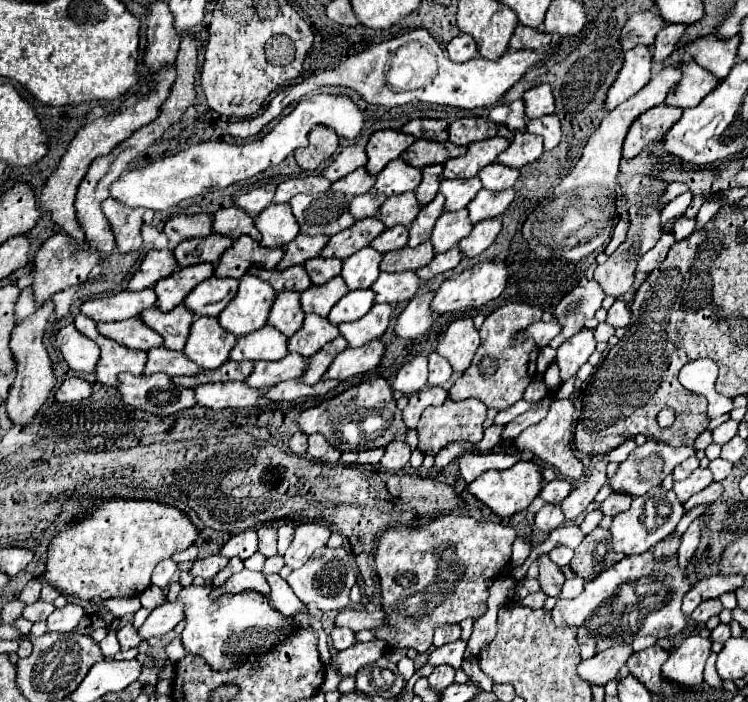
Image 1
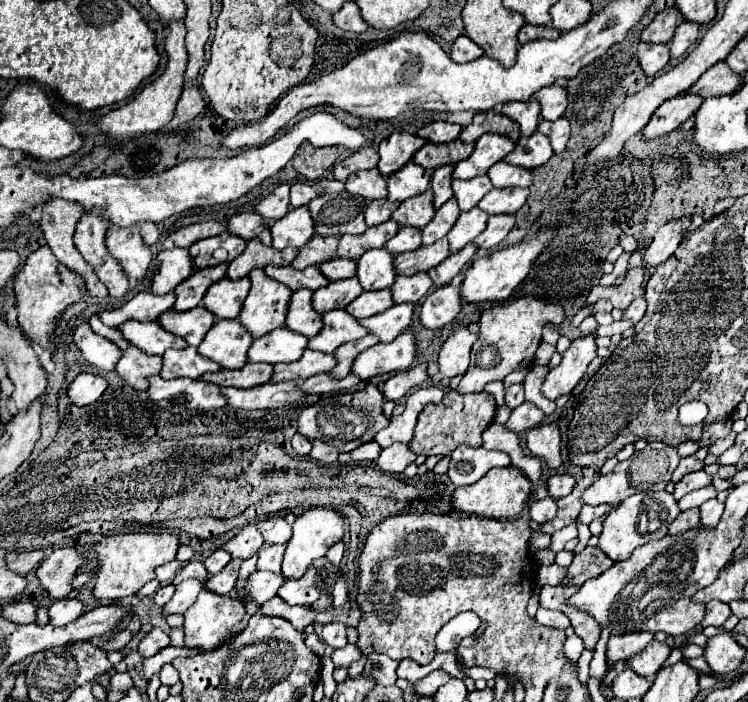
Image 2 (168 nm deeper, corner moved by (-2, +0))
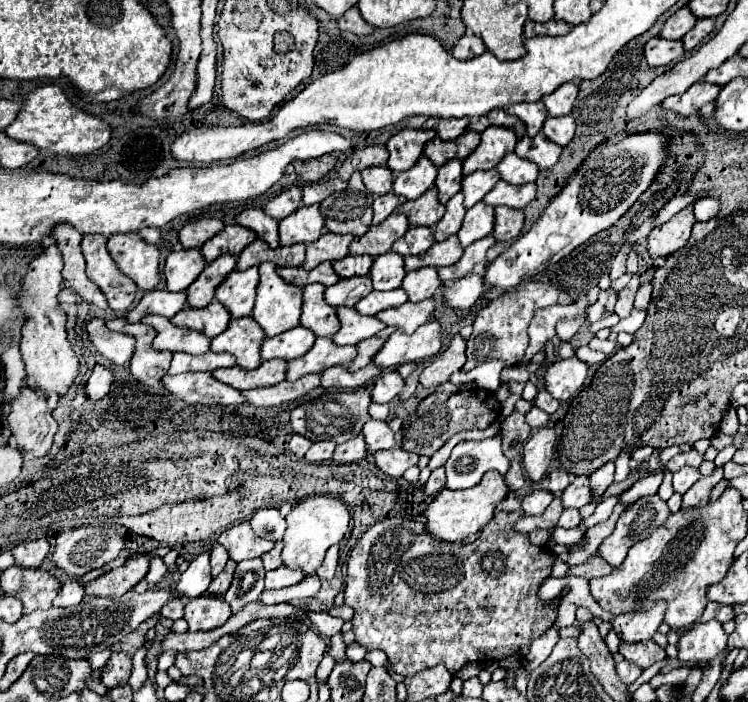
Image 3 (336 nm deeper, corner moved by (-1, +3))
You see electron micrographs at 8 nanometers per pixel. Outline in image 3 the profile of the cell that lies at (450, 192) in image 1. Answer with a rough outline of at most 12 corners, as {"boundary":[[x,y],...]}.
{"boundary":[[499,170],[465,176],[465,208],[481,202],[499,182]]}

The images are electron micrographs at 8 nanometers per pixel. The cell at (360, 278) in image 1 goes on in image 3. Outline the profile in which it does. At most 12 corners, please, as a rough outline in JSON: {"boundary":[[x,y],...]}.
{"boundary":[[403,256],[375,258],[373,290],[395,290],[405,278]]}

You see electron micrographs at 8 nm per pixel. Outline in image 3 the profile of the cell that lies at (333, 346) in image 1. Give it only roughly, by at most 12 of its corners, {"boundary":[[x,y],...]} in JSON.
{"boundary":[[395,326],[357,344],[359,354],[349,364],[351,370],[361,370],[371,364],[383,348]]}

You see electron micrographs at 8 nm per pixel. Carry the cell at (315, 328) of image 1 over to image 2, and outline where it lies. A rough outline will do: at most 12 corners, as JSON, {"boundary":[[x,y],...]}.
{"boundary":[[344,309],[324,313],[308,349],[334,353],[366,335]]}

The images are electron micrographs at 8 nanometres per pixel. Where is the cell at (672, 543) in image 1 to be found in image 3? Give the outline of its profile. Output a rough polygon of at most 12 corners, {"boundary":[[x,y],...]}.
{"boundary":[[723,468],[701,476],[683,494],[683,508],[705,506],[723,478]]}

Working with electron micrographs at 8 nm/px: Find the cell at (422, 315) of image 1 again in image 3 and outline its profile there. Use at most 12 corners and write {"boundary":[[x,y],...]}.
{"boundary":[[467,274],[447,288],[443,300],[467,310],[485,294],[483,278]]}

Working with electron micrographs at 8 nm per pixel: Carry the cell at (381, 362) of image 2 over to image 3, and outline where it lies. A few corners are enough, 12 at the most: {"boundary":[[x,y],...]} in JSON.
{"boundary":[[437,320],[391,334],[373,362],[395,368],[443,348]]}

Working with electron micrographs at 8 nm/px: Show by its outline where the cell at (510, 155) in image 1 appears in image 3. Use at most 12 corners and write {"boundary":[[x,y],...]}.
{"boundary":[[543,132],[523,136],[517,156],[535,162],[541,170],[559,162],[563,148]]}

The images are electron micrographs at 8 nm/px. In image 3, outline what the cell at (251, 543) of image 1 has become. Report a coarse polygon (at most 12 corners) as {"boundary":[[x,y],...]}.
{"boundary":[[241,522],[217,540],[235,562],[259,558],[273,542]]}

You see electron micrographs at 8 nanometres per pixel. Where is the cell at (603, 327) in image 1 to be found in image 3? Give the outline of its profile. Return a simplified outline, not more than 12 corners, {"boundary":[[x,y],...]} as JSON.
{"boundary":[[633,308],[625,320],[619,320],[611,330],[637,332],[645,322],[645,310]]}

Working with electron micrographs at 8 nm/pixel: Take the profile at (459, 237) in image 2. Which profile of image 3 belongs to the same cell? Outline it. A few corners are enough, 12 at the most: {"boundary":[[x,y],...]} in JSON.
{"boundary":[[485,202],[467,210],[457,232],[461,246],[489,236],[495,210]]}

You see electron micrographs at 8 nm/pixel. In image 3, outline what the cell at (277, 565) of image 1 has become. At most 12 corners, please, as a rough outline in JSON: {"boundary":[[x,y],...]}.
{"boundary":[[279,540],[269,554],[261,556],[265,570],[279,568],[281,560],[281,546]]}

